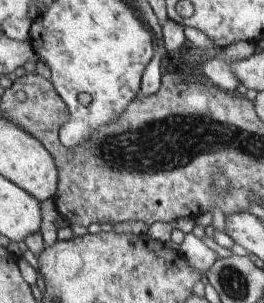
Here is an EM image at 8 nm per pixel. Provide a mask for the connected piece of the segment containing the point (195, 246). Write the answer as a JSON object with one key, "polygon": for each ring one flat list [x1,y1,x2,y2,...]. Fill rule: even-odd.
{"polygon":[[185,232,185,240,181,244,181,250,179,252,182,256,185,256,185,260,201,272,201,282,204,286,209,284,209,279,207,278,206,273,209,271,209,268,219,259,217,252,209,248,201,240,197,238,191,232]]}

